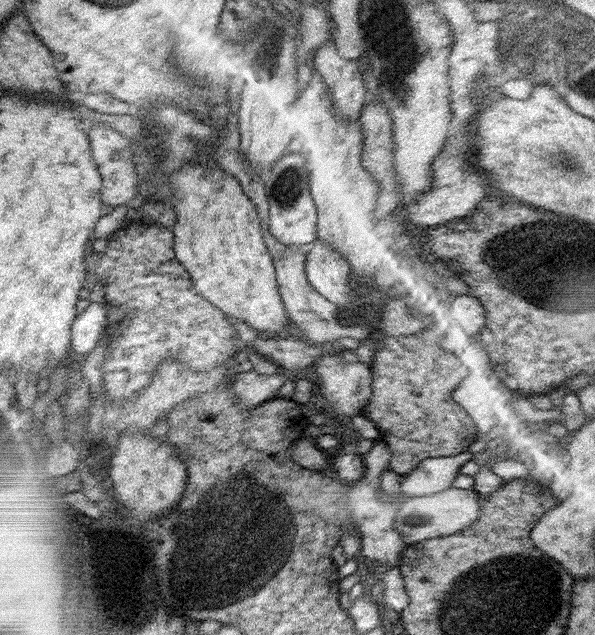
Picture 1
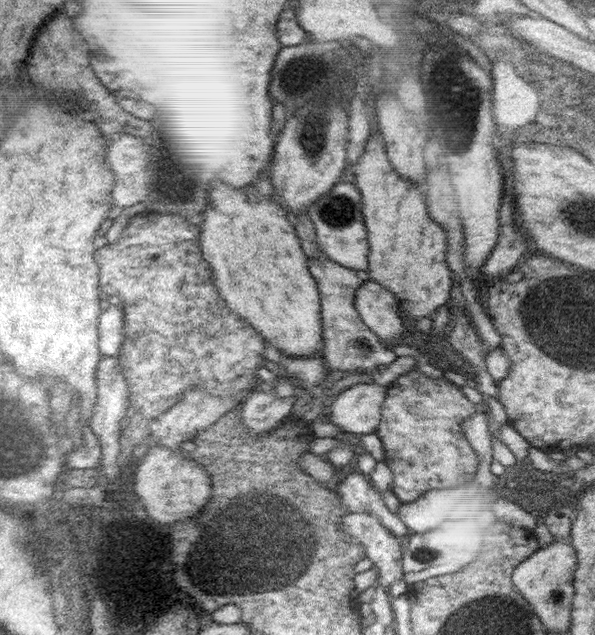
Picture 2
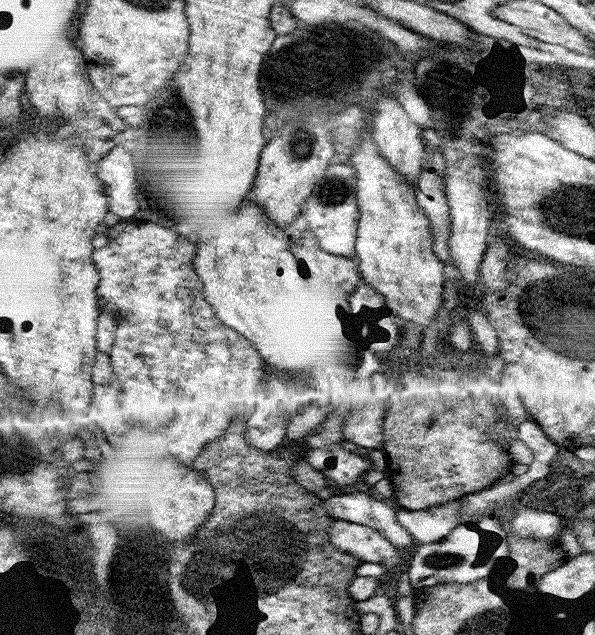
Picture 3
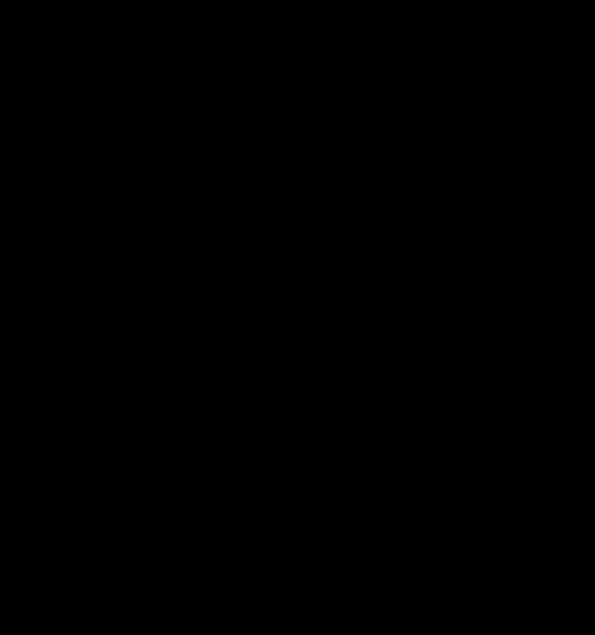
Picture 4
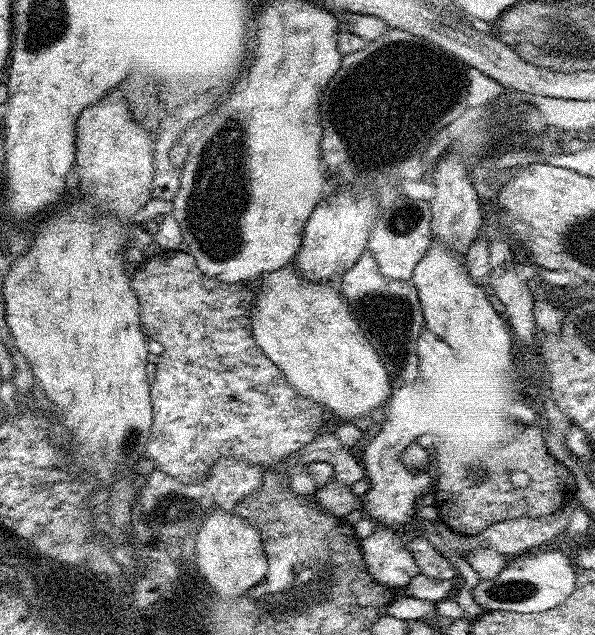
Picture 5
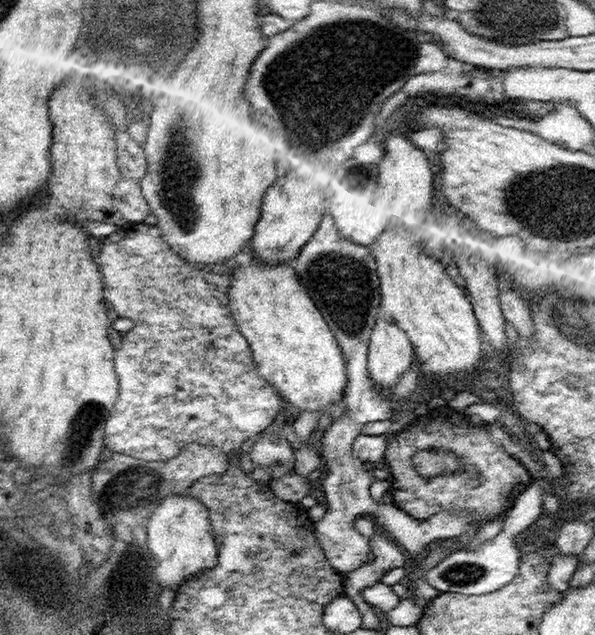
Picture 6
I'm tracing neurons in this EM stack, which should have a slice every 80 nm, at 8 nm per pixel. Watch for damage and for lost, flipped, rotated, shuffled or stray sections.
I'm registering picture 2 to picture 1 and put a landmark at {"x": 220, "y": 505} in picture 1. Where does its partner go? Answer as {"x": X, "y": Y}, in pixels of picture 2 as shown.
{"x": 241, "y": 502}

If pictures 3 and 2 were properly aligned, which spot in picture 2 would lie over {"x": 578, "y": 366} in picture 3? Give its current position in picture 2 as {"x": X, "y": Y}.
{"x": 575, "y": 374}

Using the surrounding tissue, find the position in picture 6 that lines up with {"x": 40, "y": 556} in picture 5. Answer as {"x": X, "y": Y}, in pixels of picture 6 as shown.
{"x": 5, "y": 532}

